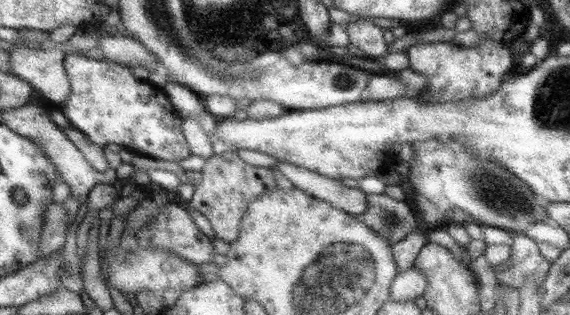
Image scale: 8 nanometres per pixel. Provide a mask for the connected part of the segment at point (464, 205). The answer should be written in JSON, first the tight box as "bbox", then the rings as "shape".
{"bbox":[391,140,552,272],"shape":[[[420,140],[411,146],[415,152],[409,162],[410,171],[406,175],[415,190],[417,210],[428,227],[425,227],[424,232],[416,228],[391,246],[398,272],[405,272],[414,266],[419,251],[427,242],[425,235],[430,230],[444,228],[449,224],[453,208],[461,208],[472,222],[512,231],[530,227],[539,221],[552,222],[542,197],[533,194],[527,184],[509,174],[506,168],[489,162],[481,164],[458,140]]]}

